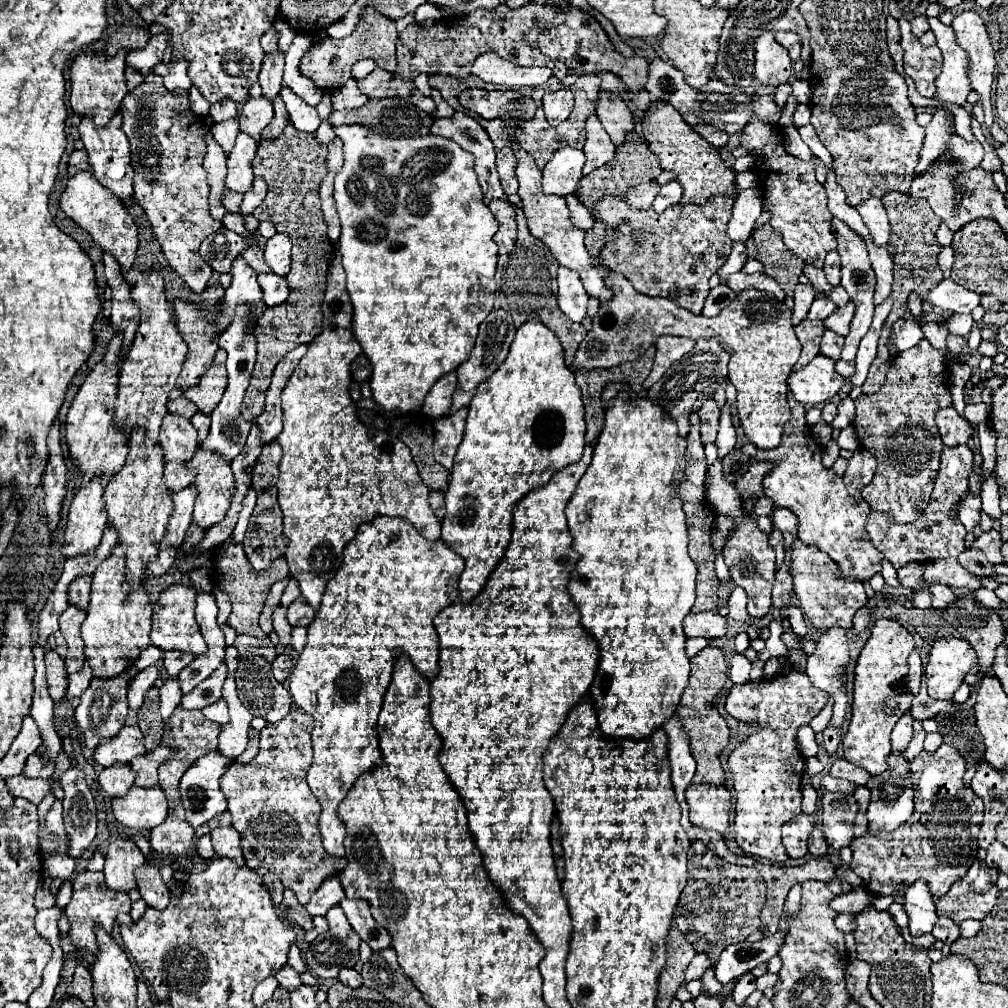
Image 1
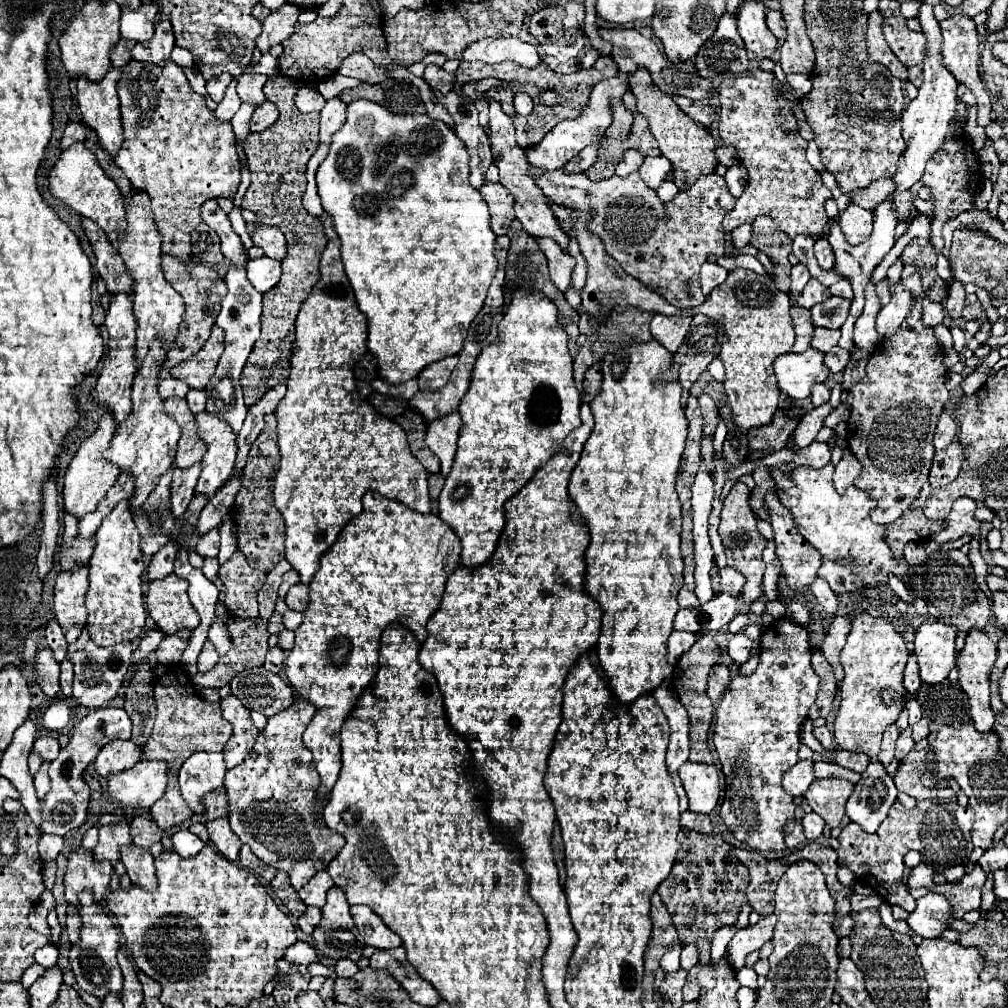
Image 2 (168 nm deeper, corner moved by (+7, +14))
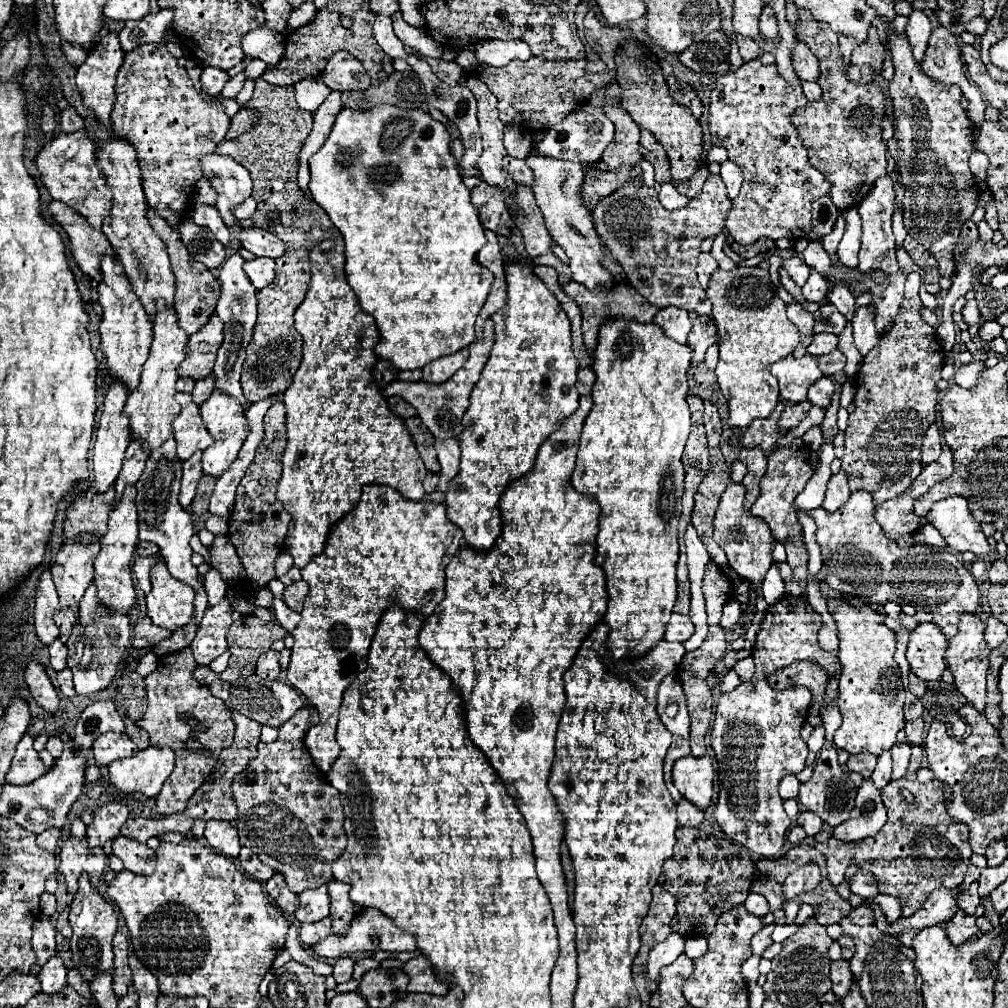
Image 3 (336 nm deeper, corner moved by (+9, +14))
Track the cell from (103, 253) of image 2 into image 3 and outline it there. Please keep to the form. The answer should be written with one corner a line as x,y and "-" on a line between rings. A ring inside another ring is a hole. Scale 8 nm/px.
53,200
49,204
49,214
53,214
55,220
69,234
71,252
81,270
95,278
97,282
101,282
101,258
111,254
117,258
117,250
111,246
107,236
101,230
91,228
79,212
75,212
63,202

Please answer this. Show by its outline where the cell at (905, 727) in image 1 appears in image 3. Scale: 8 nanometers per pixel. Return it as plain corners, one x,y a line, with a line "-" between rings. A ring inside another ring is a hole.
885,750
877,756
877,766
871,774
871,780
879,790
883,790
891,782
891,752

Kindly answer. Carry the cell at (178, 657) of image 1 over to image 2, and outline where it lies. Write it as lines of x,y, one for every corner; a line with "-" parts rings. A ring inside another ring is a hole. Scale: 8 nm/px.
179,630
171,636
165,636
163,642
159,644
157,648
157,660
159,664
165,664
165,666
171,666
171,664
179,664
181,662
181,654
189,642
189,636
191,636
191,630

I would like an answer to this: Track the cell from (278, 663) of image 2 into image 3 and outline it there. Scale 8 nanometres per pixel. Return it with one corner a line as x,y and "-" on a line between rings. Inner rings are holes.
267,650
263,656
257,660
257,672
265,680
277,680
281,668
279,668
279,652

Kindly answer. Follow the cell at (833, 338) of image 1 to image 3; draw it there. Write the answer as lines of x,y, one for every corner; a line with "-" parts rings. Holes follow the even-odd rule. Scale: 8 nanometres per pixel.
815,334
807,352
813,356
823,356
823,354
833,352
835,348
837,348
837,336
835,334

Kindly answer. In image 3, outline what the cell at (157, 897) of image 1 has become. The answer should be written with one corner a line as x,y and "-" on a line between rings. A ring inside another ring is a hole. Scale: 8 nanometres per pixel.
119,836
113,840
113,854
119,856
125,864
125,870
131,870
133,874
149,876
157,864
155,852
147,844
135,842
125,836

